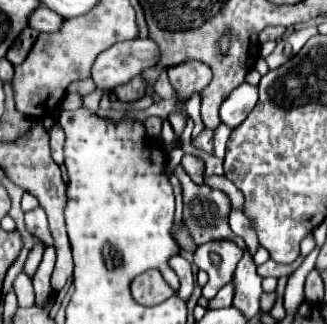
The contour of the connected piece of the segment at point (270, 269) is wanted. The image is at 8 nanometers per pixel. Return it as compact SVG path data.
M300 255L296 261L290 265L279 264L274 262L274 260L268 260L266 264L258 266L258 268L256 268L256 272L258 272L262 278L266 278L266 276L274 276L274 278L279 279L283 276L290 276L300 267L304 259L305 258Z

